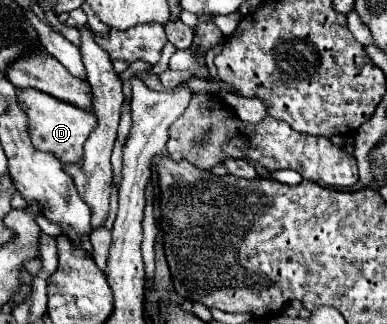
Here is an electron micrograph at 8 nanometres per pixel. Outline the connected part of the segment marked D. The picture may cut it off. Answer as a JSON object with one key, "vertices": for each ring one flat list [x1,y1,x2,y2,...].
{"vertices":[[33,88,29,90,17,90,17,98,21,102,23,112,27,114,27,124,29,124,29,136,31,142,37,150,41,152,49,152,53,156,57,156,63,164,73,164,81,158,83,152,83,144,89,138,91,130,95,128,97,120,95,114,75,108,73,104,61,102,53,96,47,96,45,92,37,92]]}

